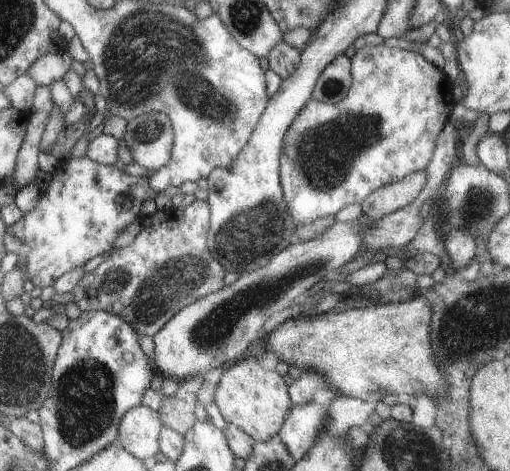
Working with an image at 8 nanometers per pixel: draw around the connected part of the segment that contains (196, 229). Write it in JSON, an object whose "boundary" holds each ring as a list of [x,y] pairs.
{"boundary":[[[195,200],[191,205],[184,207],[182,212],[174,209],[163,209],[162,211],[155,211],[152,215],[146,215],[141,217],[143,223],[143,229],[141,232],[124,247],[114,247],[111,255],[105,259],[96,269],[93,269],[91,273],[85,273],[76,286],[70,291],[73,299],[79,309],[83,312],[89,310],[103,310],[112,313],[113,315],[123,318],[131,327],[140,335],[154,336],[162,327],[169,321],[178,311],[181,311],[186,305],[209,295],[211,292],[217,291],[224,286],[223,277],[225,277],[225,268],[213,257],[209,249],[208,244],[208,227],[209,227],[210,209],[207,200]]]}

